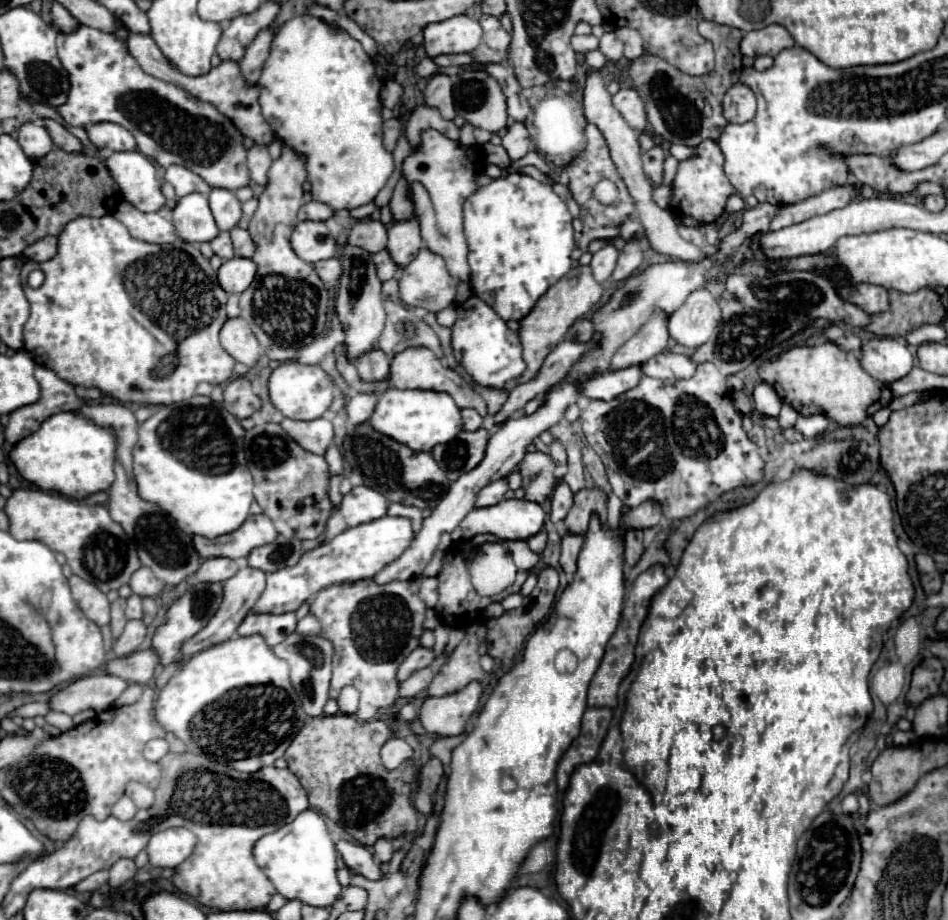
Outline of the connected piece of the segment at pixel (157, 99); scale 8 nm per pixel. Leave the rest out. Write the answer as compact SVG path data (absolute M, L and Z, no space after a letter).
M115 19L115 31L111 33L93 29L83 23L79 23L71 33L57 31L57 55L63 67L67 69L71 81L71 93L67 97L67 105L57 109L63 115L65 123L69 125L87 125L101 121L117 123L133 133L137 149L141 153L147 153L147 157L155 159L163 167L183 165L193 173L197 173L199 177L203 177L211 187L223 187L235 191L243 185L249 185L249 173L245 165L247 151L243 147L243 135L233 127L233 123L227 117L223 117L211 103L201 103L181 87L147 75L129 53L127 39L129 39L129 29L121 23L121 19Z

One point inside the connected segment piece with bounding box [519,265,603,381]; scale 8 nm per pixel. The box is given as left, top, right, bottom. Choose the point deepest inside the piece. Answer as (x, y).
(572, 297)

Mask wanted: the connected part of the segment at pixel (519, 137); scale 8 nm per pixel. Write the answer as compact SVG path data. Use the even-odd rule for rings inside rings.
M513 121L507 127L507 135L503 137L503 147L507 149L511 161L525 157L529 153L529 147L531 147L531 137L529 137L527 125L521 121Z

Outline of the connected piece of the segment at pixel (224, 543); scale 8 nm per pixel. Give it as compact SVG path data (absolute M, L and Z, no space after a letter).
M251 515L235 533L227 533L215 539L195 537L195 549L199 549L199 555L203 559L209 559L209 557L243 559L253 549L275 541L277 535L279 533L275 531L267 515Z

